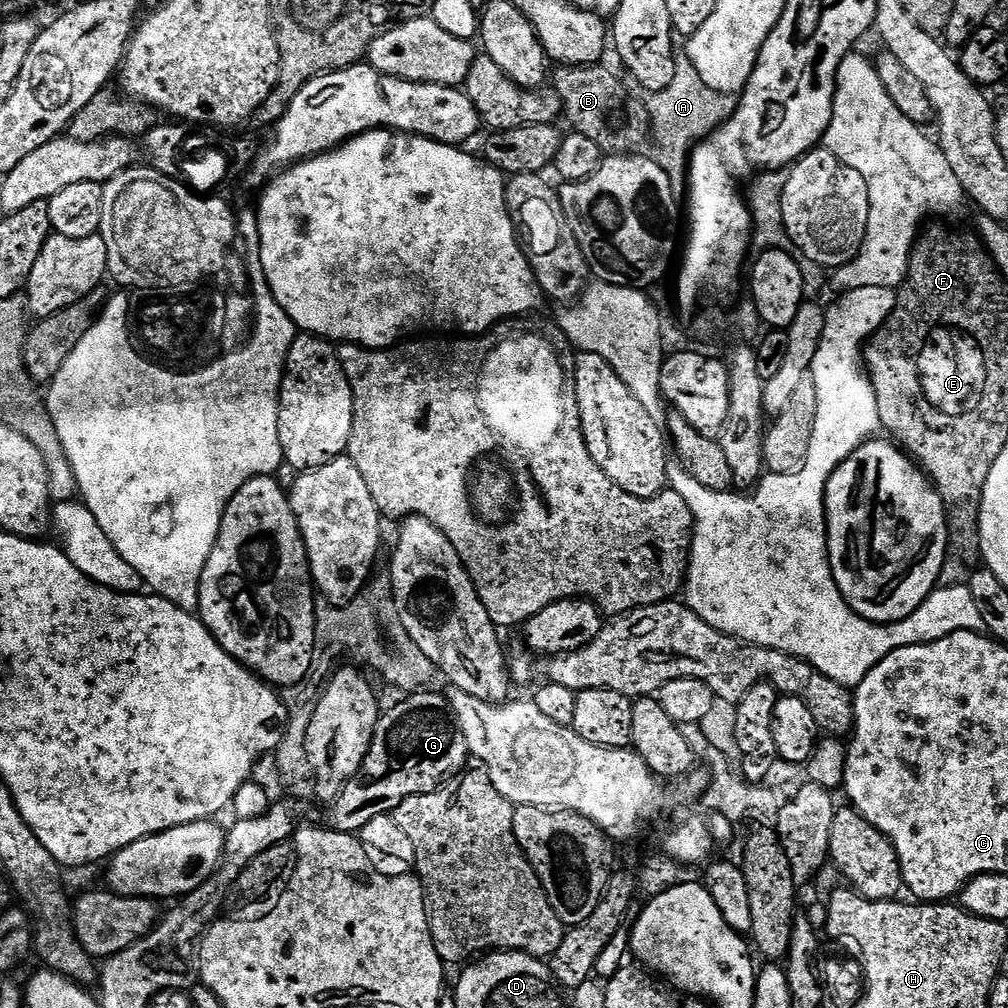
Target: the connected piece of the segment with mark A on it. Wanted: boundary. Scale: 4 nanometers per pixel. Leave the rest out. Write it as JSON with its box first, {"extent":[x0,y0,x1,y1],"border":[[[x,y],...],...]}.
{"extent":[647,54,738,193],"border":[[[680,54],[676,56],[674,79],[670,86],[666,86],[666,90],[661,92],[651,93],[647,99],[648,120],[652,123],[650,140],[653,145],[657,144],[655,155],[659,157],[659,166],[666,178],[670,178],[673,193],[683,193],[693,148],[707,140],[720,125],[732,117],[732,111],[738,103],[737,97],[710,90],[710,86],[702,82],[698,70],[694,70],[694,66],[688,61],[687,55]]]}

